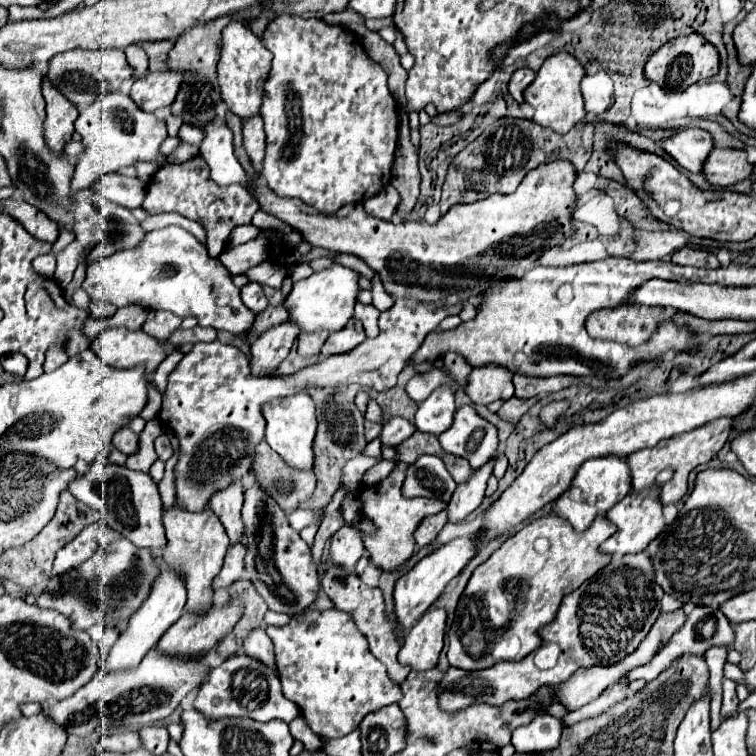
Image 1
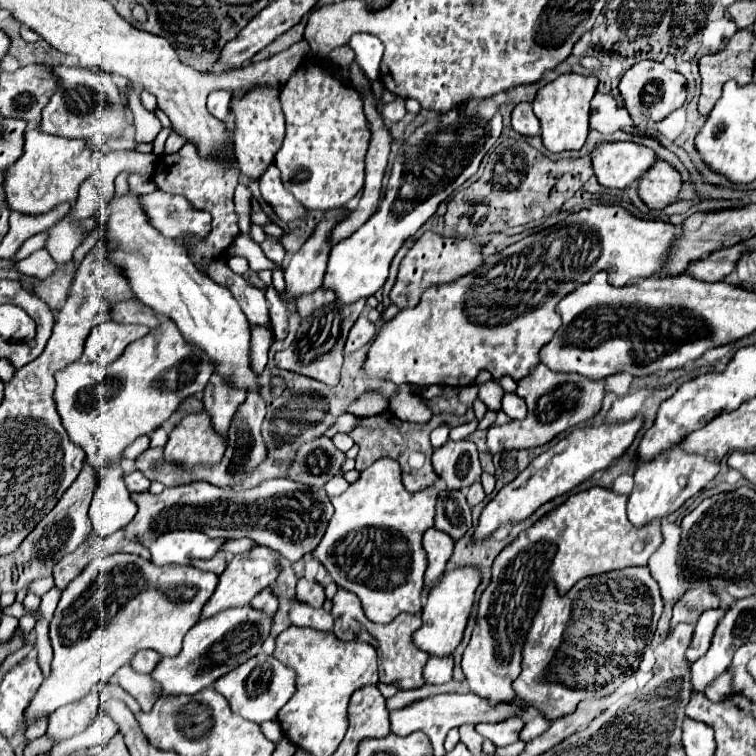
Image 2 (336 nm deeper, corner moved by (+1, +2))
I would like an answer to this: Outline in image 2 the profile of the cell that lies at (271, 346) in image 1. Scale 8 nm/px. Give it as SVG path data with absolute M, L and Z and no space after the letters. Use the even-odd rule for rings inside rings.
M339 213L327 215L313 235L305 241L305 245L291 257L287 269L285 269L285 281L287 281L287 291L283 293L283 301L289 303L291 297L313 293L321 283L327 267L327 257L331 251L331 231L333 227L341 221Z

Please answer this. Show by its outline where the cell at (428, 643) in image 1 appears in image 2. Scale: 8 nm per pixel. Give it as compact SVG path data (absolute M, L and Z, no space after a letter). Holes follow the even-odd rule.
M475 565L457 567L443 575L443 579L437 583L437 589L429 593L421 613L423 627L415 633L415 645L419 649L437 657L445 657L455 651L455 647L463 639L463 631L467 627L467 619L471 615L473 601L475 601L475 589L479 587L479 583L481 583L481 573L479 569L475 569Z

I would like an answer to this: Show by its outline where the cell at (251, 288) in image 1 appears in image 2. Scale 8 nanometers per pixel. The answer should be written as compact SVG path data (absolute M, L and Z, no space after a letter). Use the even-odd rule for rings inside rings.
M267 287L265 295L267 295L267 301L269 301L269 315L271 315L275 339L285 339L287 337L287 317L289 317L287 307L283 305L281 297L277 295L277 291L273 287Z

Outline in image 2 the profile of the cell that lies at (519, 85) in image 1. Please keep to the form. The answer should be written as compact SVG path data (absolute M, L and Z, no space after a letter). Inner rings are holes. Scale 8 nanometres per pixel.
M519 103L519 105L513 109L511 125L513 125L513 129L515 129L519 135L523 135L523 137L539 135L539 119L535 117L535 113L533 113L533 109L531 109L531 103Z

